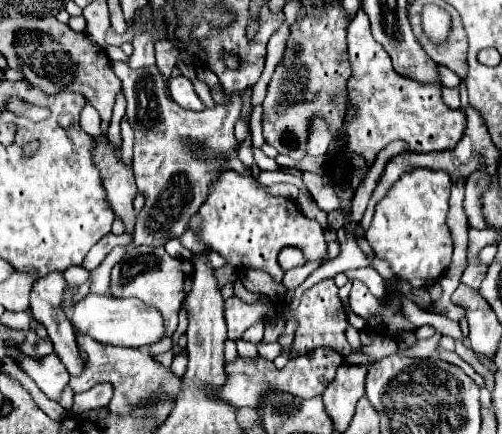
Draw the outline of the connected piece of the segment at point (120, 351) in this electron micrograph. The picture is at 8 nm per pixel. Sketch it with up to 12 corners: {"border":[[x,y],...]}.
{"border":[[77,332],[87,362],[75,394],[111,384],[111,412],[177,396],[181,380],[139,348]]}

